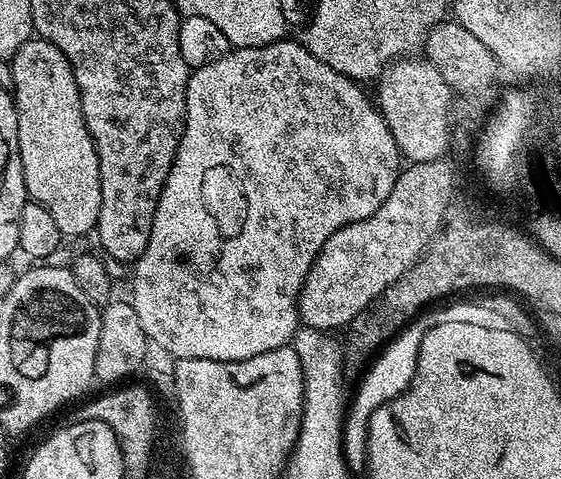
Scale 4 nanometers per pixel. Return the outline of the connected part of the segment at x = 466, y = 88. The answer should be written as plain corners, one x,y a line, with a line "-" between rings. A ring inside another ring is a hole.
444,20
428,33
425,40
424,56
447,79
453,95
463,99
455,105
453,127
462,134
475,135
482,126
487,114
497,107
500,97
498,88
500,76
499,64
490,50
474,34
470,34
455,20

